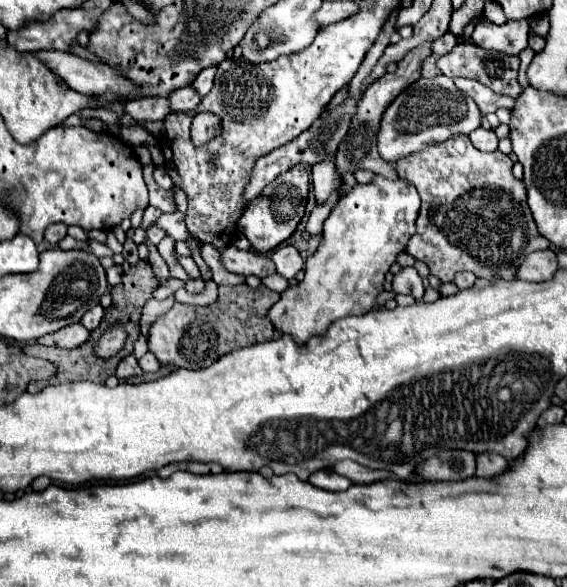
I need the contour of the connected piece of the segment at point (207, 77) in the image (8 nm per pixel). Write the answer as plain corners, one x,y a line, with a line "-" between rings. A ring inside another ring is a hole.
217,65
215,67
207,67
205,71
201,71
197,75
197,79
193,81
193,89
199,91
199,95
207,95
213,87
213,79
215,79
215,73
217,73

